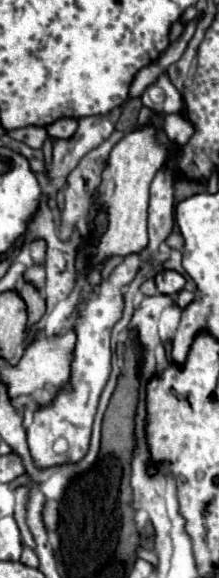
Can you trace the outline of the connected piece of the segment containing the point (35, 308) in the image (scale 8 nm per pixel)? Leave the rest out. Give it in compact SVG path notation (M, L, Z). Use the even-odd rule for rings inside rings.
M18 281L16 291L18 291L18 295L24 299L24 303L26 303L28 327L36 325L36 323L40 321L40 317L44 315L44 311L46 311L46 303L44 303L42 295L40 295L32 285L26 285L24 281Z

